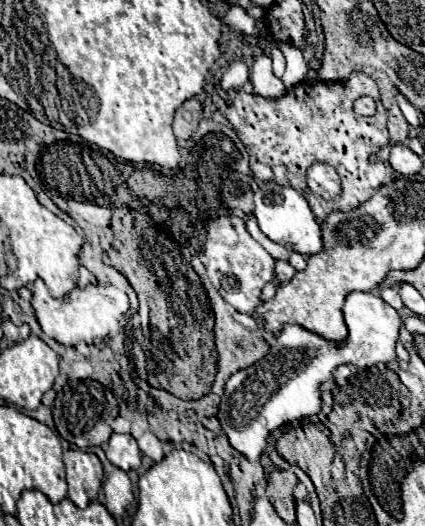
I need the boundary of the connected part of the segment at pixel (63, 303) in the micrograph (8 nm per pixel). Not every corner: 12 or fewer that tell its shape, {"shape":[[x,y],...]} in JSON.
{"shape":[[41,278],[31,304],[65,346],[105,346],[129,310],[111,284],[53,298]]}

